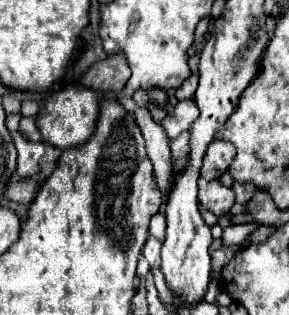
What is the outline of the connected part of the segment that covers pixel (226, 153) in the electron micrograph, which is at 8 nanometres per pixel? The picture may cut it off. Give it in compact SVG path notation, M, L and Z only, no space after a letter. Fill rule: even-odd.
M216 139L210 143L204 155L204 165L202 165L202 177L204 179L218 179L224 171L228 171L230 163L234 161L236 147L232 143L226 143L222 139Z

